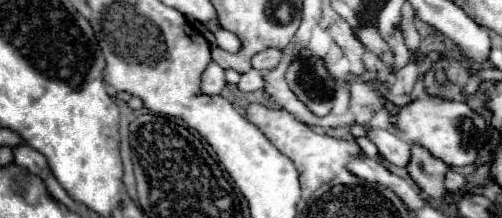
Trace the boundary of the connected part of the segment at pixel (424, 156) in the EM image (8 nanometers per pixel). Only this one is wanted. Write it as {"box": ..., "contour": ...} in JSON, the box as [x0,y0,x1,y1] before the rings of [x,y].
{"box":[407,144,451,202],"contour":[[[413,144],[411,146],[411,160],[407,164],[407,174],[413,178],[413,182],[431,198],[445,198],[451,202],[447,196],[447,190],[443,186],[443,174],[449,166],[437,158],[433,158],[425,148]]]}

